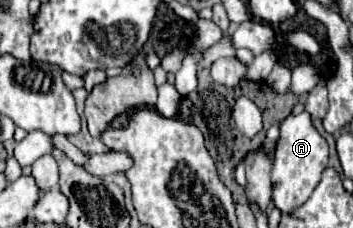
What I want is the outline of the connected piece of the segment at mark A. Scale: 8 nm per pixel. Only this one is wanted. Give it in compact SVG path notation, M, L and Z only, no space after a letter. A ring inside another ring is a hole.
M297 114L297 116L287 116L281 122L281 136L275 148L275 160L273 160L273 172L271 172L271 182L273 182L273 204L281 212L291 212L293 208L301 206L313 192L313 188L321 180L321 172L327 166L329 158L329 148L325 138L313 128L309 114Z

